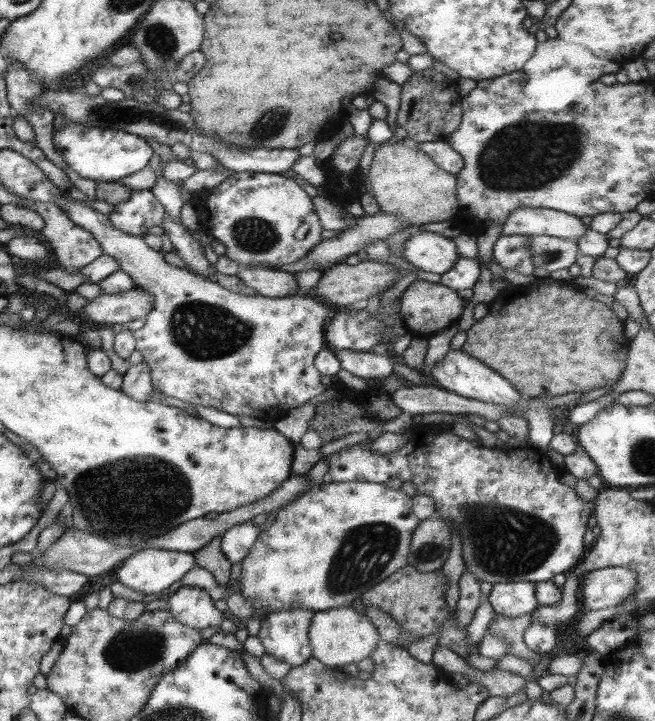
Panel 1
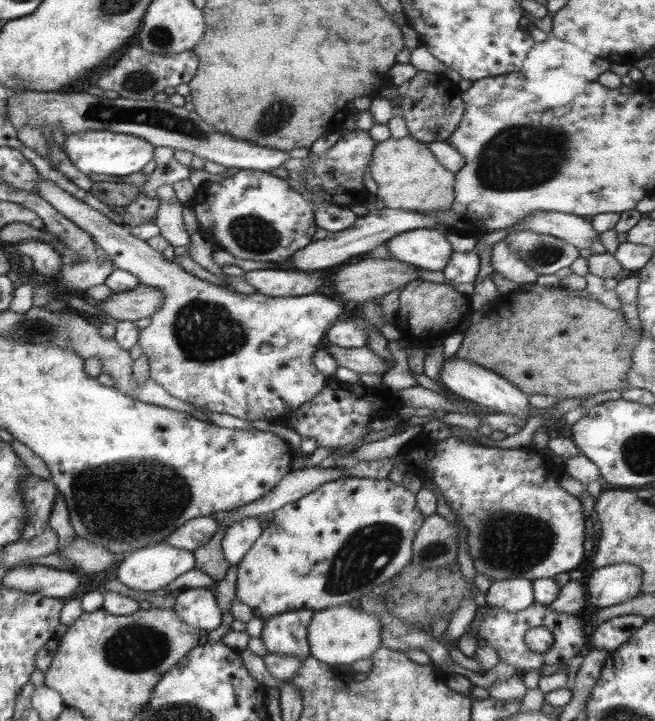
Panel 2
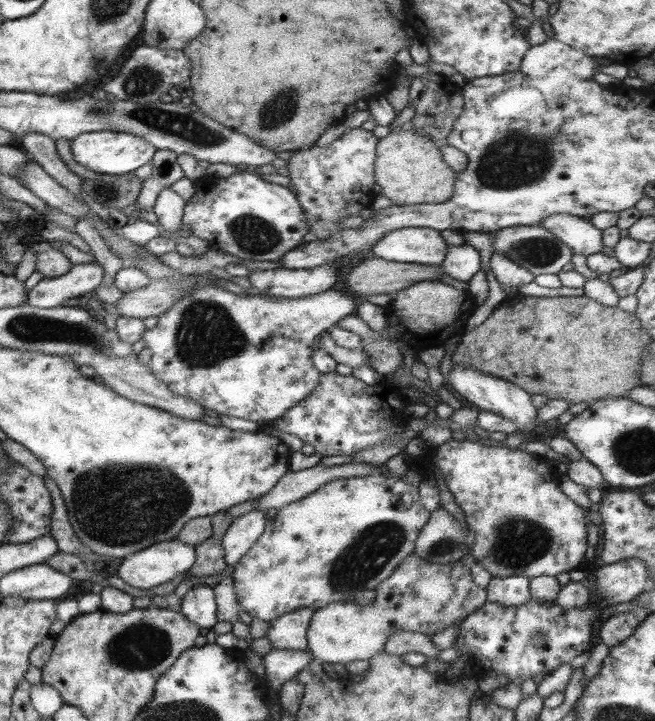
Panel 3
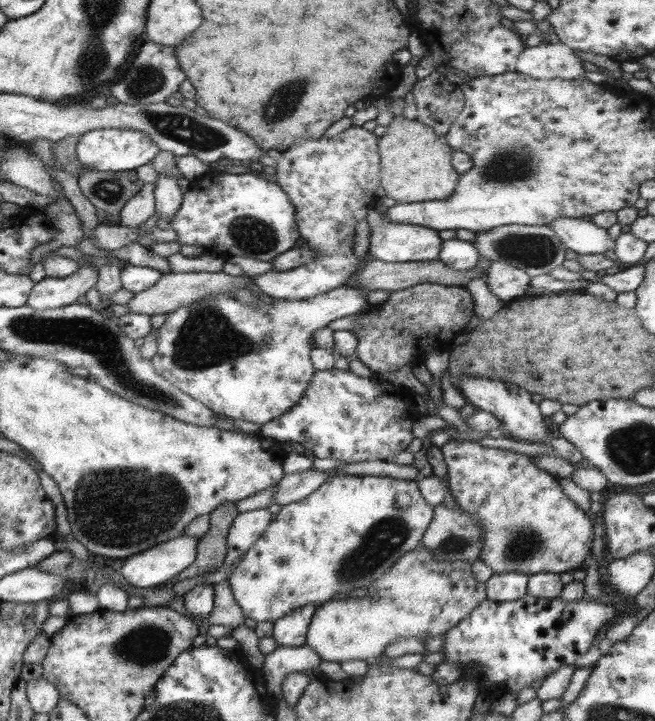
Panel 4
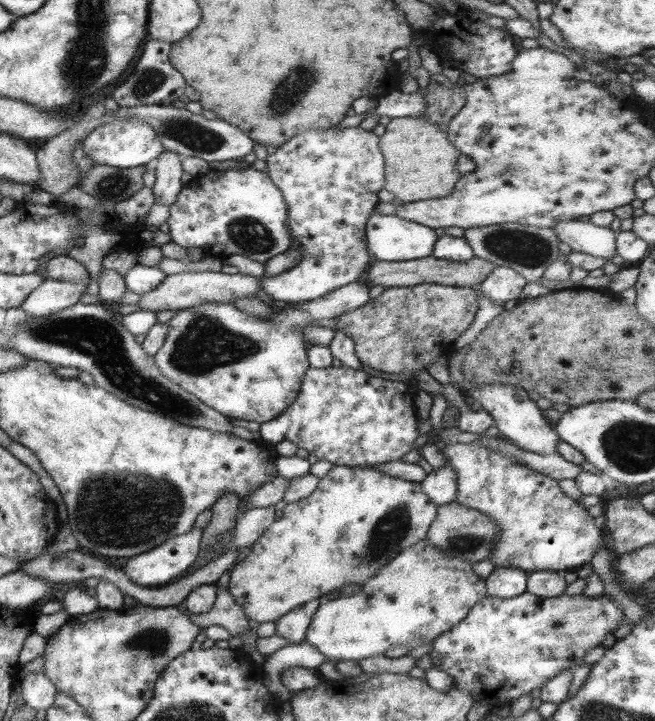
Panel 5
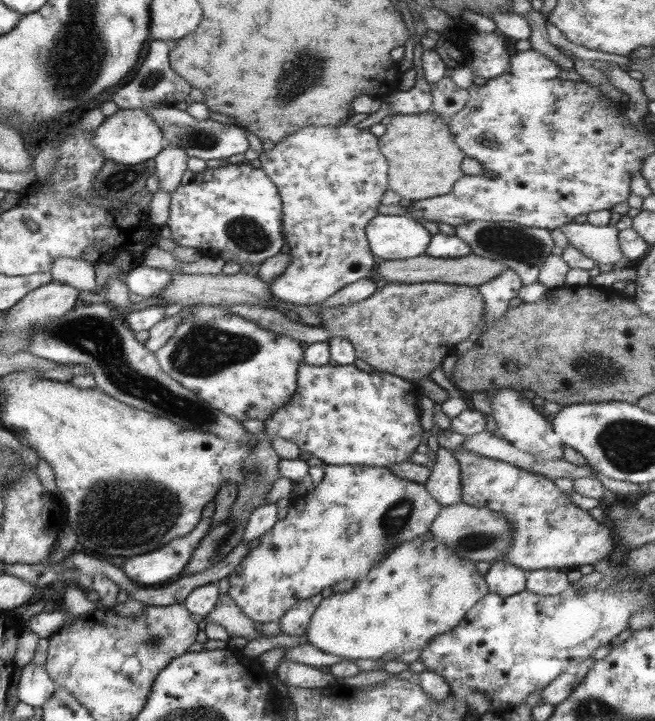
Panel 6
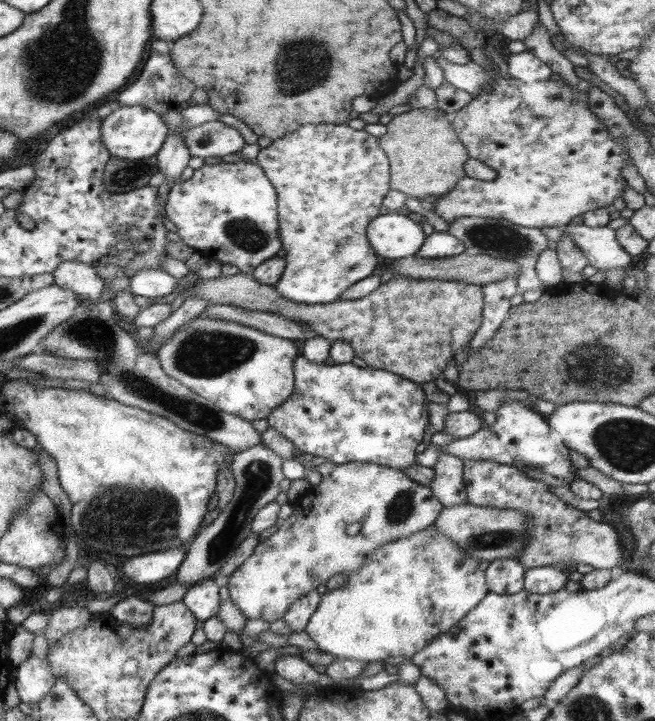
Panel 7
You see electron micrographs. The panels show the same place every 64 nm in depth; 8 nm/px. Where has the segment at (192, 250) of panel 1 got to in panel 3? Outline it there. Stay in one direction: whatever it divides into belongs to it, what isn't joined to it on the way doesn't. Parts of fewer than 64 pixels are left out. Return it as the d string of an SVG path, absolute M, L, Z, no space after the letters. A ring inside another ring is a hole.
M165 186L159 194L152 207L160 230L165 229L168 233L174 234L180 229L180 218L185 206L183 200L171 190L170 186Z

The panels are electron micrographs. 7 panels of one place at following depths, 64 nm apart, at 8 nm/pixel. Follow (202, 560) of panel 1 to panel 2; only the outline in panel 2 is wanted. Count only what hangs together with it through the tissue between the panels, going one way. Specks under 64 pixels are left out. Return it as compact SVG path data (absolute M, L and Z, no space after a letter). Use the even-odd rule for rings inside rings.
M217 519L216 524L218 527L212 537L203 546L192 551L195 570L207 574L214 582L221 580L230 567L230 564L224 559L220 547L221 539L228 526L221 519Z

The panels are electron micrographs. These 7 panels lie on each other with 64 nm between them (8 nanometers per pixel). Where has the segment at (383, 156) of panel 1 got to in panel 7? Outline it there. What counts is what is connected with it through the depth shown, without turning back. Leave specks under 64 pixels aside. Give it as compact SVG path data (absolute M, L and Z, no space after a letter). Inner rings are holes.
M416 108L409 110L394 111L394 116L386 125L387 132L377 138L379 148L388 160L388 170L390 176L389 189L407 198L423 199L428 196L439 196L449 193L456 182L464 177L463 163L467 161L467 150L459 142L457 134L453 132L449 120L451 115L437 108Z

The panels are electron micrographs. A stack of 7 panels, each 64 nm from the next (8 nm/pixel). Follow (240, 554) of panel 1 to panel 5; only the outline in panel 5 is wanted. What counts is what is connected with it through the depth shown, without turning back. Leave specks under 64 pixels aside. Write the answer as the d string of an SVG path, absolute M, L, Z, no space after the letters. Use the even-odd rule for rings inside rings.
M251 507L247 509L241 518L236 519L234 536L229 549L238 551L255 542L264 530L275 520L273 507Z

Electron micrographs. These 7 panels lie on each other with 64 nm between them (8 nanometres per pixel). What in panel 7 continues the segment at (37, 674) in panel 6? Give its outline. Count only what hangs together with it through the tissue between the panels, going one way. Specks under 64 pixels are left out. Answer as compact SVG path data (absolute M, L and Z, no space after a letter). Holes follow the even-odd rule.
M29 655L17 668L15 689L20 702L38 703L54 684L51 668L46 658Z

